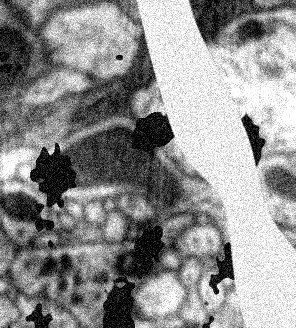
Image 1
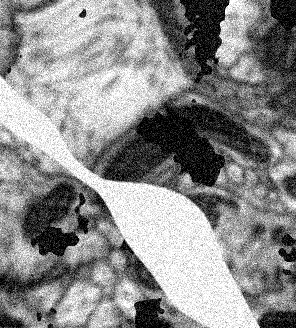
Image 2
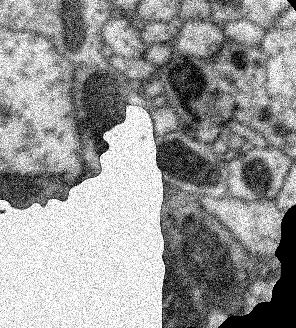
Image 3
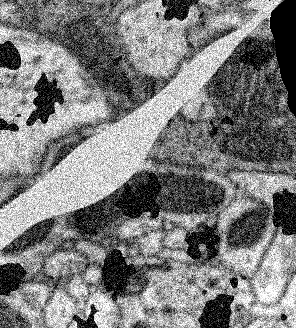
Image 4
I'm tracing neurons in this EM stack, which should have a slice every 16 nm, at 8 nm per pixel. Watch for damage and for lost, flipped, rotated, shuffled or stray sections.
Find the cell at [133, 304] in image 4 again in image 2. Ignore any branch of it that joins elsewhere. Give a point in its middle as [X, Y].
[228, 239]

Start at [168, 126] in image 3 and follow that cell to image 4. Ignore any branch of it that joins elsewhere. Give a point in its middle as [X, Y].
[149, 244]

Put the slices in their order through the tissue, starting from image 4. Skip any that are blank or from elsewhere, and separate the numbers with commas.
4, 2, 3, 1

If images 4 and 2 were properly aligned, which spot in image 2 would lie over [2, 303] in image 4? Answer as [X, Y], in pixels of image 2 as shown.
[3, 314]

